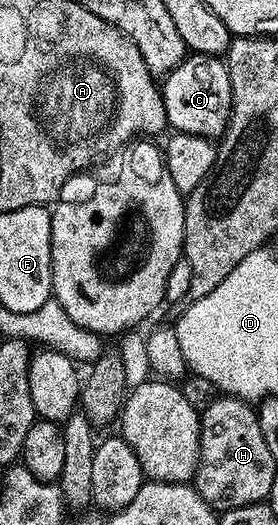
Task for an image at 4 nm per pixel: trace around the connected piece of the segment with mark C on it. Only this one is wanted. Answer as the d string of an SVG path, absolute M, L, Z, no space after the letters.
M187 54L176 69L172 69L161 80L160 92L164 103L164 113L167 124L175 132L183 131L189 135L199 135L205 139L214 141L226 134L226 128L230 125L230 106L232 105L232 85L228 81L228 69L225 62L216 55Z

